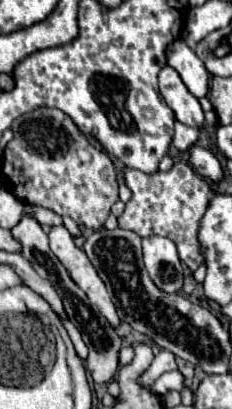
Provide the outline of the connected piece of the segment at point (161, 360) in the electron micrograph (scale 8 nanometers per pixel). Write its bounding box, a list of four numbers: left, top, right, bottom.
[139,350,177,388]

